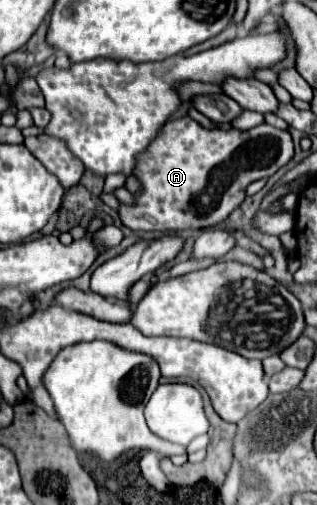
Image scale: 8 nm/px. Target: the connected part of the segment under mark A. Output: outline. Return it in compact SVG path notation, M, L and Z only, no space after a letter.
M191 117L169 121L151 147L139 157L135 177L143 185L135 207L121 205L119 217L133 231L177 233L191 227L223 225L227 217L243 203L247 185L257 179L269 179L293 157L293 139L267 123L251 131L211 131Z

